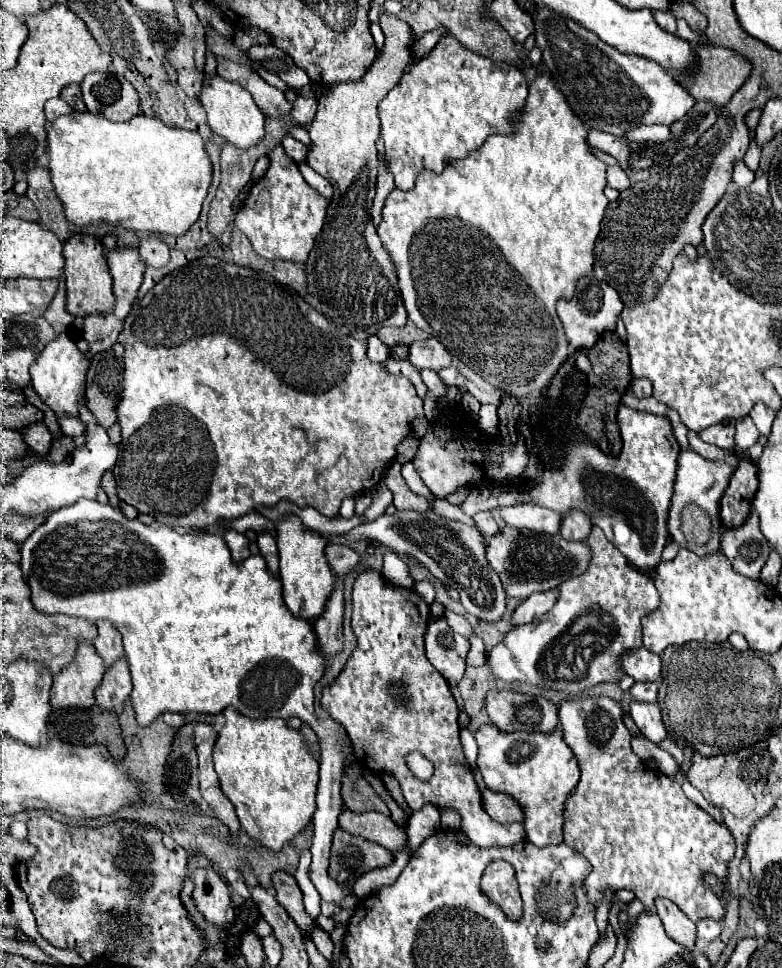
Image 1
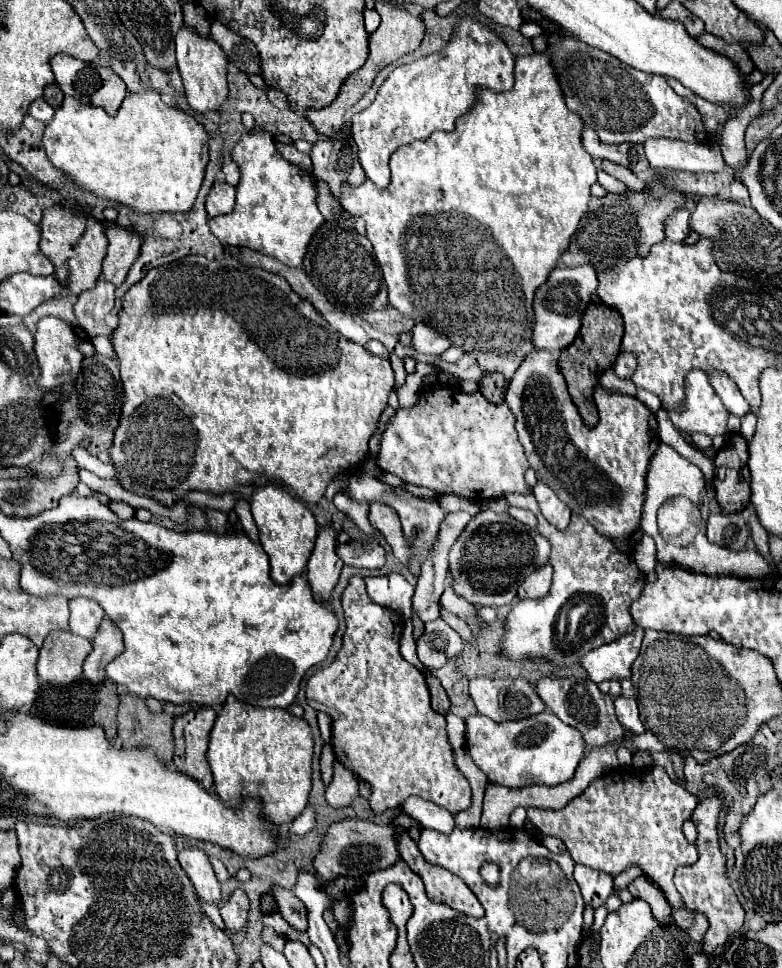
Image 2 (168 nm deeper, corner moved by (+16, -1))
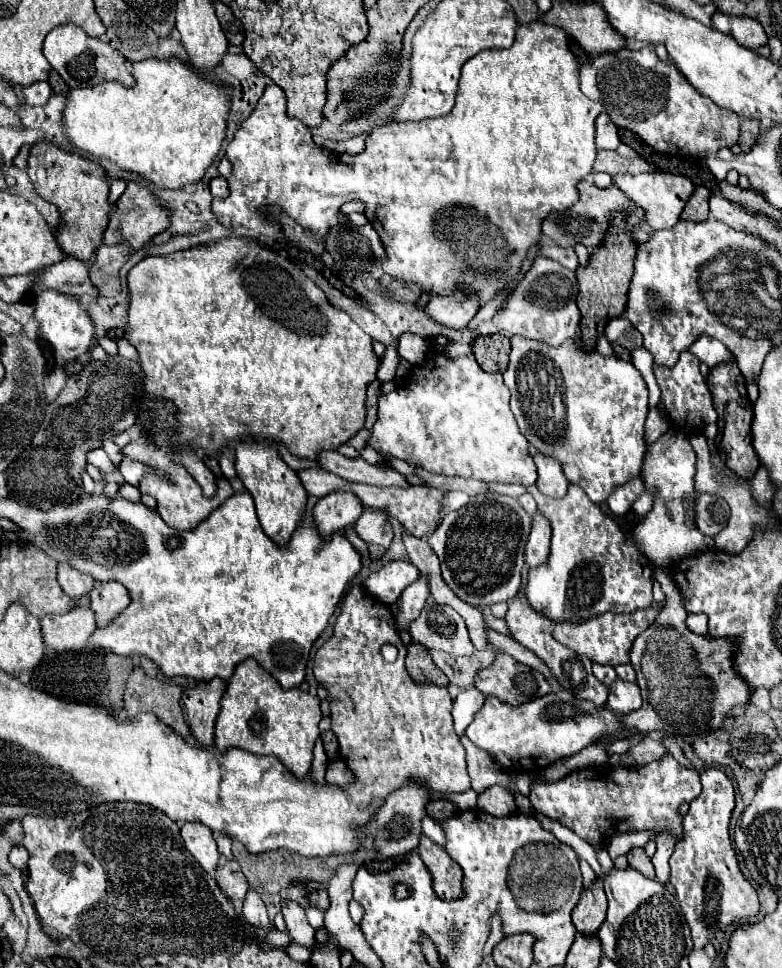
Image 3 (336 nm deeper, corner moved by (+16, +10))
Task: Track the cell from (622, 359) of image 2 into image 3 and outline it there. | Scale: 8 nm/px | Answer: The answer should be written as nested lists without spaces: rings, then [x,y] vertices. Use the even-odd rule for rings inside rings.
[[[620,317],[620,319],[612,319],[606,327],[606,339],[614,345],[620,345],[624,347],[626,351],[636,351],[642,347],[642,337],[640,333],[634,329],[634,325],[626,319],[626,317]]]

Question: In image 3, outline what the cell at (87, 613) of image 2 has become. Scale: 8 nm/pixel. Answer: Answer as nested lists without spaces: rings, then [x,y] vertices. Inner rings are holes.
[[[64,563],[58,565],[58,583],[62,585],[64,593],[74,601],[82,601],[94,589],[92,577],[88,577],[86,573],[80,573],[80,571],[72,569],[70,565],[64,565]]]

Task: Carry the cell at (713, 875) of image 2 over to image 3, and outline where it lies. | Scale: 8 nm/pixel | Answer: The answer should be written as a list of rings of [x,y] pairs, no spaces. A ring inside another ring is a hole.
[[[722,769],[702,771],[702,793],[690,803],[690,811],[684,817],[684,837],[676,843],[676,849],[670,857],[670,883],[676,889],[676,897],[686,917],[686,923],[692,929],[694,949],[702,949],[708,941],[712,941],[716,931],[724,931],[734,923],[758,915],[756,889],[742,877],[732,841],[728,837],[728,821],[732,809],[734,809],[734,785],[726,777],[726,773]]]

